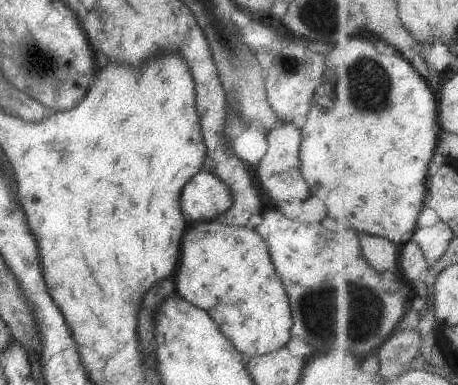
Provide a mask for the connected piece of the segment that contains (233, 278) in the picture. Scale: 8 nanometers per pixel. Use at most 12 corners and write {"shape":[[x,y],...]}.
{"shape":[[252,224],[180,238],[176,295],[244,357],[291,337],[284,286]]}

